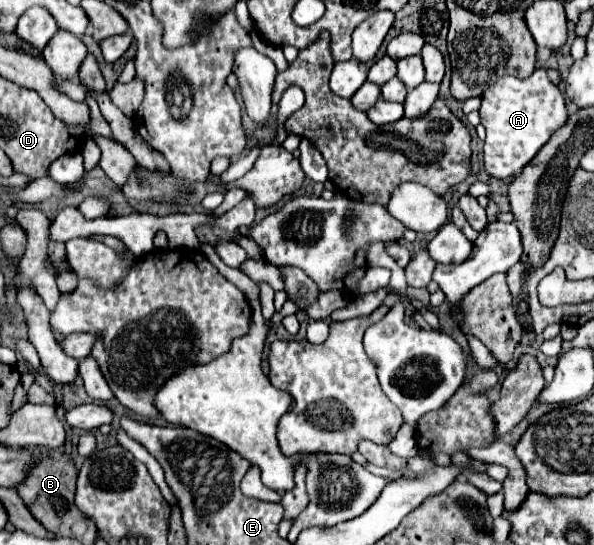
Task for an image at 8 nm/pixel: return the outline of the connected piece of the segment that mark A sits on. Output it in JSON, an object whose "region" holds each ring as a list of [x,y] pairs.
{"region":[[[536,69],[530,77],[518,79],[512,75],[502,75],[494,85],[490,85],[482,93],[482,105],[478,109],[480,113],[480,123],[486,129],[486,139],[484,139],[484,157],[482,165],[488,177],[494,179],[508,179],[518,175],[540,151],[540,147],[550,139],[550,135],[568,119],[566,107],[564,107],[564,95],[556,85],[552,85],[546,77],[546,69]]]}

